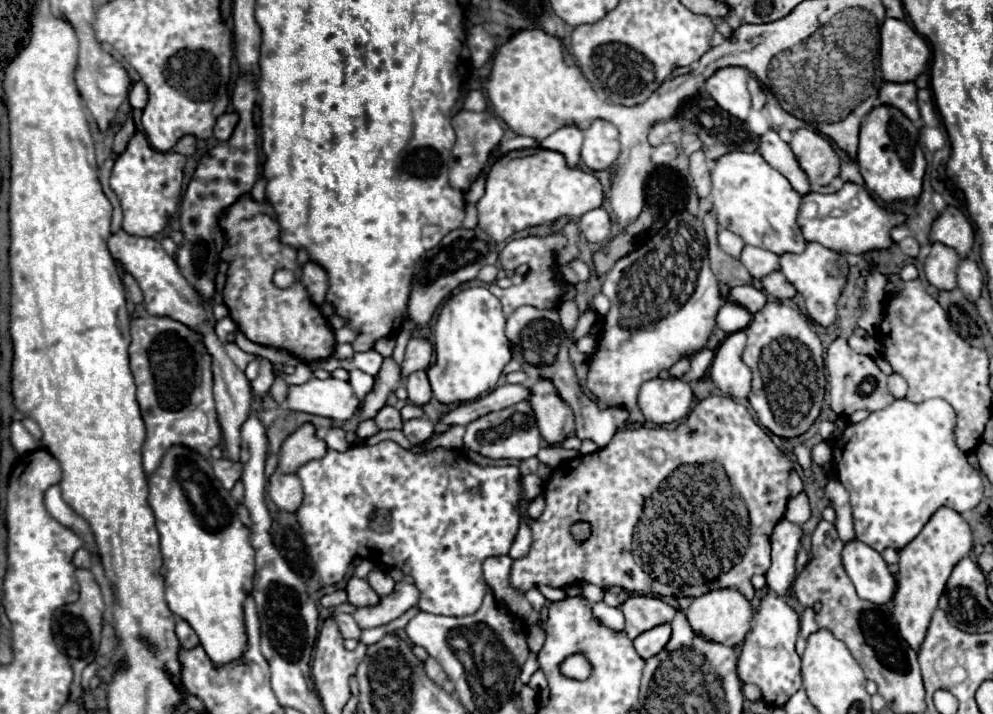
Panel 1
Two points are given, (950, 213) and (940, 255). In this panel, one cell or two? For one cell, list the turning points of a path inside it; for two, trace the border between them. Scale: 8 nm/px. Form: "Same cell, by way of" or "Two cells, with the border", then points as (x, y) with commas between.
Two cells, with the border (931, 244), (935, 242), (942, 242), (943, 244), (946, 244), (947, 246), (954, 248), (957, 251), (957, 254), (959, 254), (959, 256), (962, 259)

